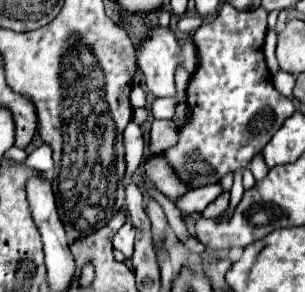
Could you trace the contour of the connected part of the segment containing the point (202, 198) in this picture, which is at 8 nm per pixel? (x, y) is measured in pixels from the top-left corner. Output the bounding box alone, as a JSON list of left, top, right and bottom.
[176,183,224,215]

